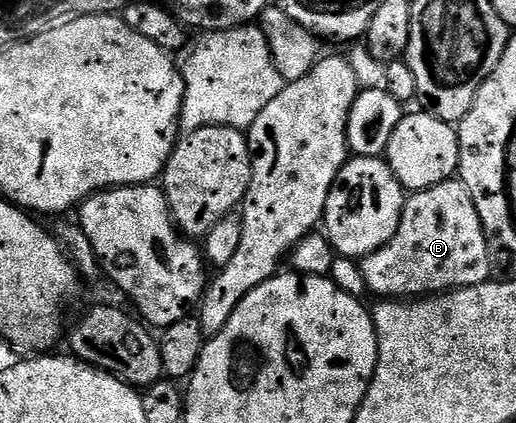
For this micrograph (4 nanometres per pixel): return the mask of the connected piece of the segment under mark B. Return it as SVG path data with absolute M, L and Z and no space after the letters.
M453 178L443 180L441 184L436 184L433 188L411 193L404 201L404 213L402 214L400 225L394 234L394 238L390 238L390 242L383 244L378 251L363 257L359 261L359 264L360 276L364 279L365 286L376 295L376 298L424 298L429 294L443 294L457 288L469 288L475 284L485 283L491 277L488 275L492 272L492 260L494 260L494 256L493 253L488 251L488 239L484 233L482 222L478 218L478 210L470 198L470 190L466 190L466 186L458 178Z

